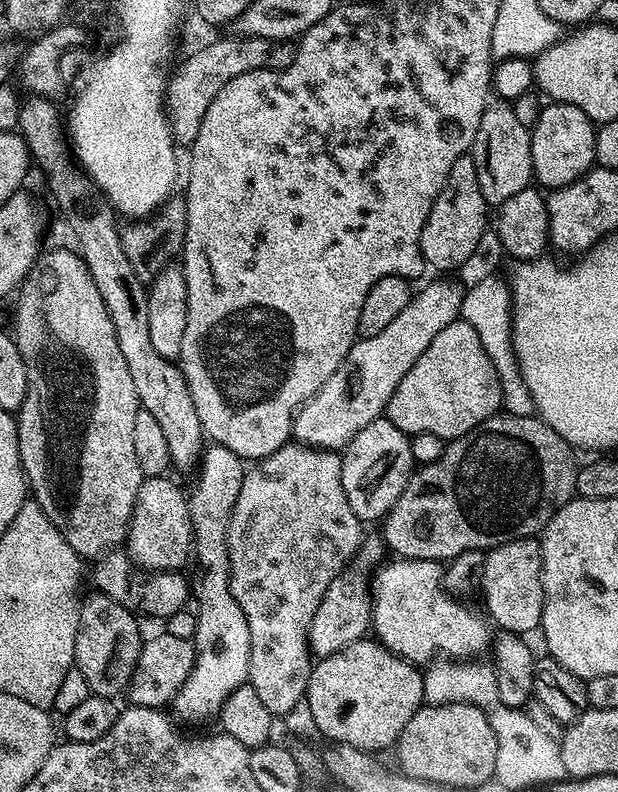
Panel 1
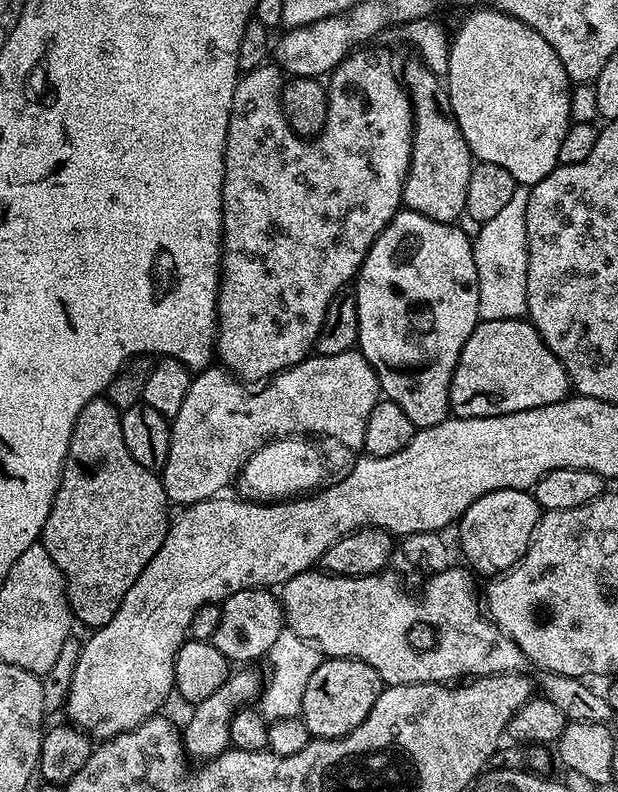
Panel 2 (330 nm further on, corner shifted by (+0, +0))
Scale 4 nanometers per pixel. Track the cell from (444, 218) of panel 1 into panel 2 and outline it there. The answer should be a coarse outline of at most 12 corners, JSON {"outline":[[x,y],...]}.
{"outline":[[402,68],[412,101],[403,207],[434,222],[465,213],[474,157],[445,81]]}

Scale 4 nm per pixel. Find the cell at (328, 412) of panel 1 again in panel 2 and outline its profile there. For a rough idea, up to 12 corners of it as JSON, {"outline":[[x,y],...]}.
{"outline":[[358,350],[248,392],[197,371],[171,417],[173,505],[219,497],[279,437],[363,449],[380,383]]}

